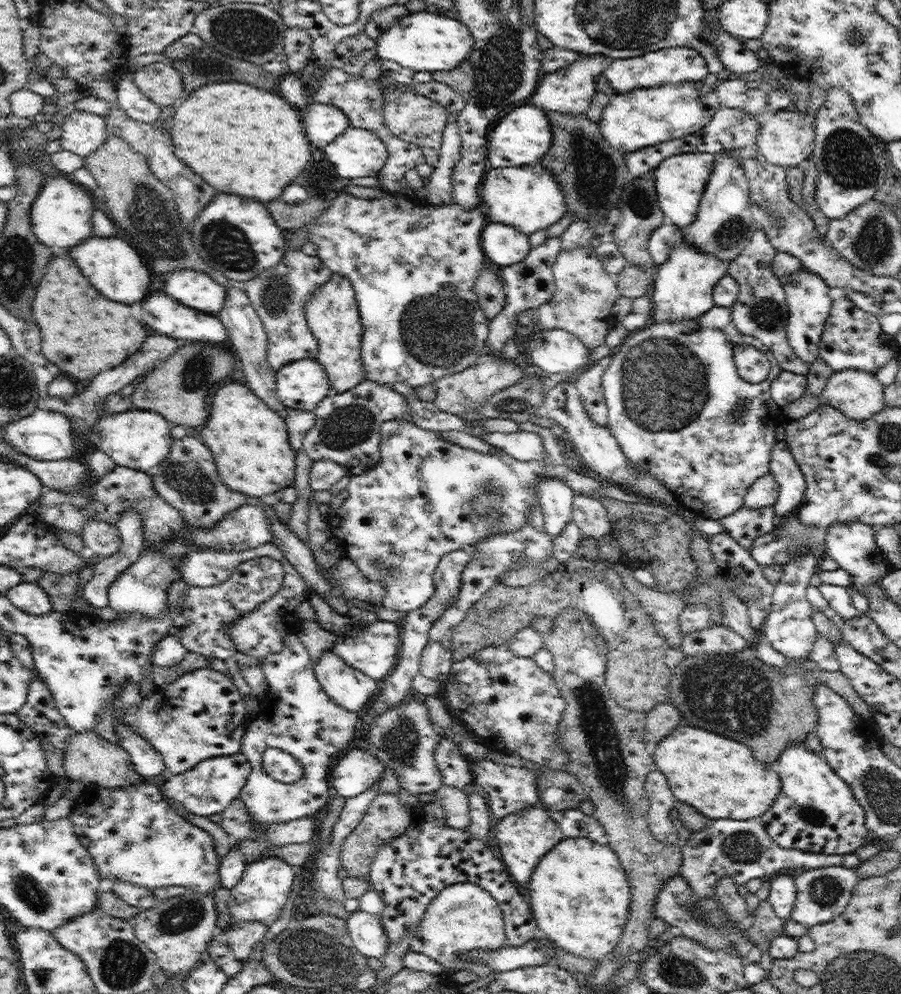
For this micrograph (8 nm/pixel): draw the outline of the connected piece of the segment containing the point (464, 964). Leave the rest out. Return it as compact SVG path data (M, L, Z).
M456 883L445 886L425 910L422 924L418 926L414 938L412 938L409 950L425 954L446 968L446 974L463 970L475 972L479 978L487 976L492 972L487 964L476 966L467 954L470 951L495 951L506 945L507 936L505 934L504 914L496 899L485 889L477 884Z

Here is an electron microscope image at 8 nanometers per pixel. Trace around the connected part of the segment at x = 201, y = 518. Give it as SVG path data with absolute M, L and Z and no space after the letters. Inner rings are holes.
M198 436L174 439L170 454L151 473L151 477L157 493L178 510L186 524L193 527L212 528L225 514L252 501L247 494L231 491L222 484L214 458Z

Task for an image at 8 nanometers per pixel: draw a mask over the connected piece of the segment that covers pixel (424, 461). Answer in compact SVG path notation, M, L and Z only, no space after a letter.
M408 418L394 419L382 423L379 450L381 452L381 459L378 461L378 464L374 468L364 471L362 474L351 476L346 488L348 490L348 497L344 500L342 506L329 512L326 521L330 525L332 535L335 536L338 550L358 565L358 568L367 580L378 581L386 587L383 606L400 612L419 609L435 593L432 576L440 559L445 554L460 549L468 549L474 552L477 542L483 540L483 538L487 538L491 534L517 530L519 527L529 527L528 524L532 520L533 506L539 504L539 482L541 482L541 476L546 476L546 472L544 472L546 468L538 466L536 462L516 460L516 458L511 457L506 451L498 447L494 451L476 451L450 443L449 441L444 441L440 437L440 432L420 428Z

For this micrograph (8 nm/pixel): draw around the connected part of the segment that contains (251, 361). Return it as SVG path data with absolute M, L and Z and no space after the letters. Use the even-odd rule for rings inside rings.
M234 283L234 287L226 289L226 292L224 308L216 318L220 319L226 332L228 332L229 349L238 355L239 369L245 377L246 385L250 386L254 394L260 396L270 408L274 408L274 412L284 414L291 408L278 398L275 384L277 372L272 370L267 360L267 335L262 326L261 318L252 308L244 290L236 283Z

